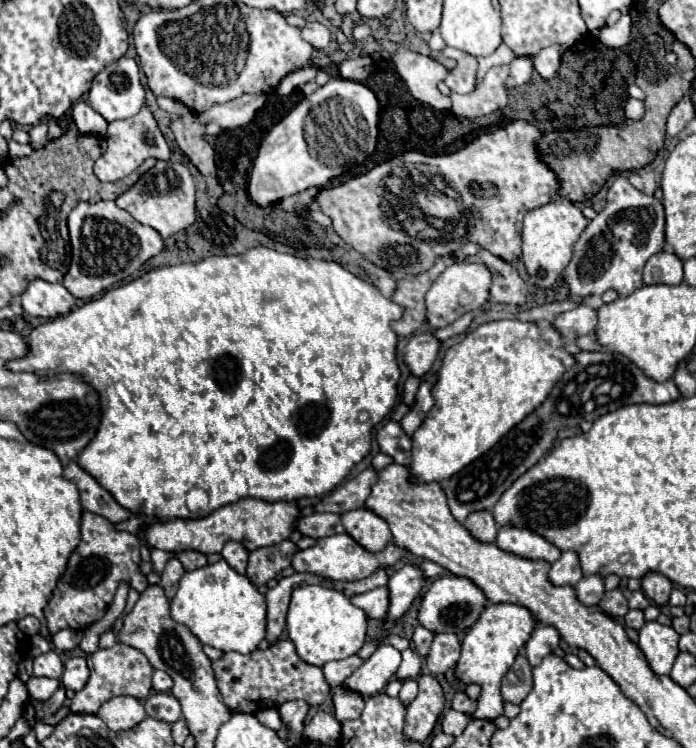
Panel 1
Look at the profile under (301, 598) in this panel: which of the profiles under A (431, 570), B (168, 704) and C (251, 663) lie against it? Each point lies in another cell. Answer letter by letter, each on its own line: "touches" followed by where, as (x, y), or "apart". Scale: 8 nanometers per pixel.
A: apart
B: apart
C: touches (298, 654)

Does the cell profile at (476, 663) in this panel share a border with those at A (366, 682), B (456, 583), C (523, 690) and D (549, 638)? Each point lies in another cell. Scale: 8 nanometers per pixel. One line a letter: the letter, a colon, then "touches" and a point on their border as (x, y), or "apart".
A: apart
B: touches (477, 617)
C: touches (505, 674)
D: touches (529, 637)

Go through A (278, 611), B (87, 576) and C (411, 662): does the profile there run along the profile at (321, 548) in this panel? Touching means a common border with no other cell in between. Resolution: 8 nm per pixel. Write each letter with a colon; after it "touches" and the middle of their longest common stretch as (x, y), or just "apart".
A: touches (315, 574)
B: apart
C: apart

